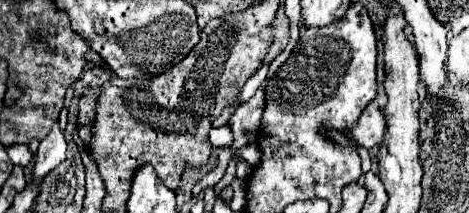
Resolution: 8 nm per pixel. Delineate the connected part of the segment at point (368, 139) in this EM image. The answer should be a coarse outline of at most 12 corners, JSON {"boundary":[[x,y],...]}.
{"boundary":[[368,105],[352,129],[364,149],[380,145],[384,111]]}

